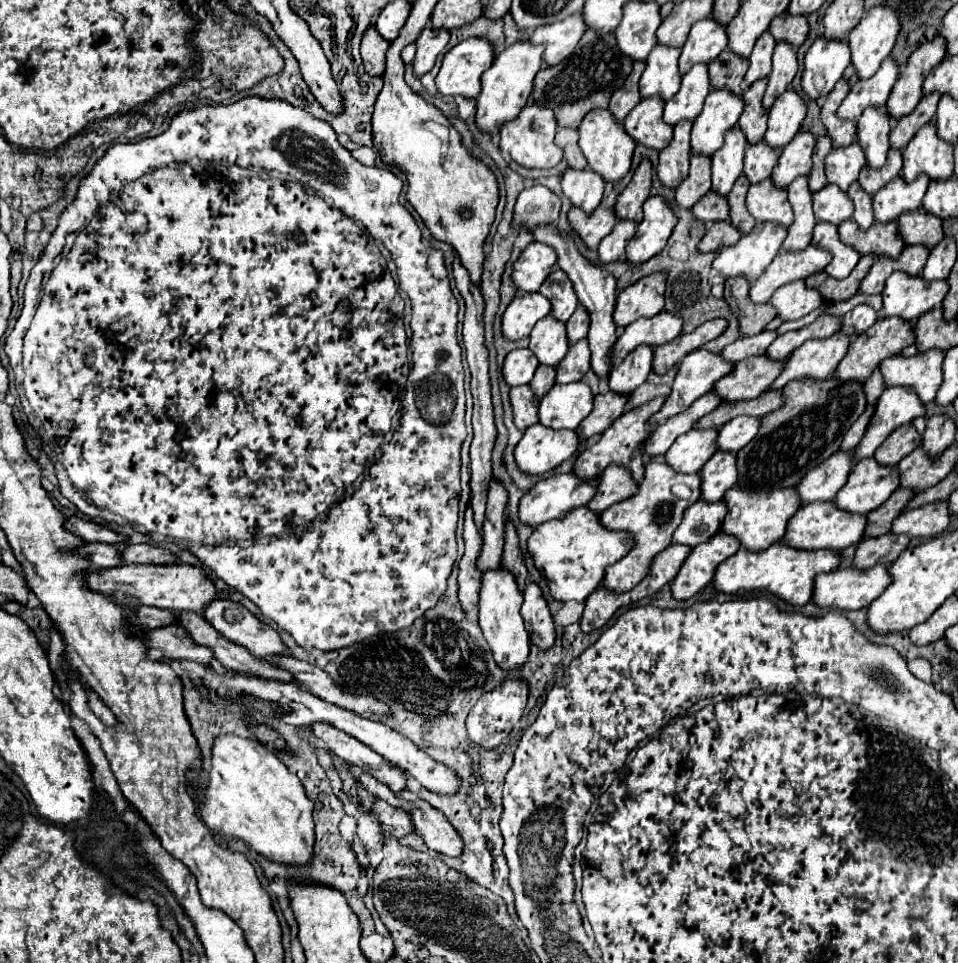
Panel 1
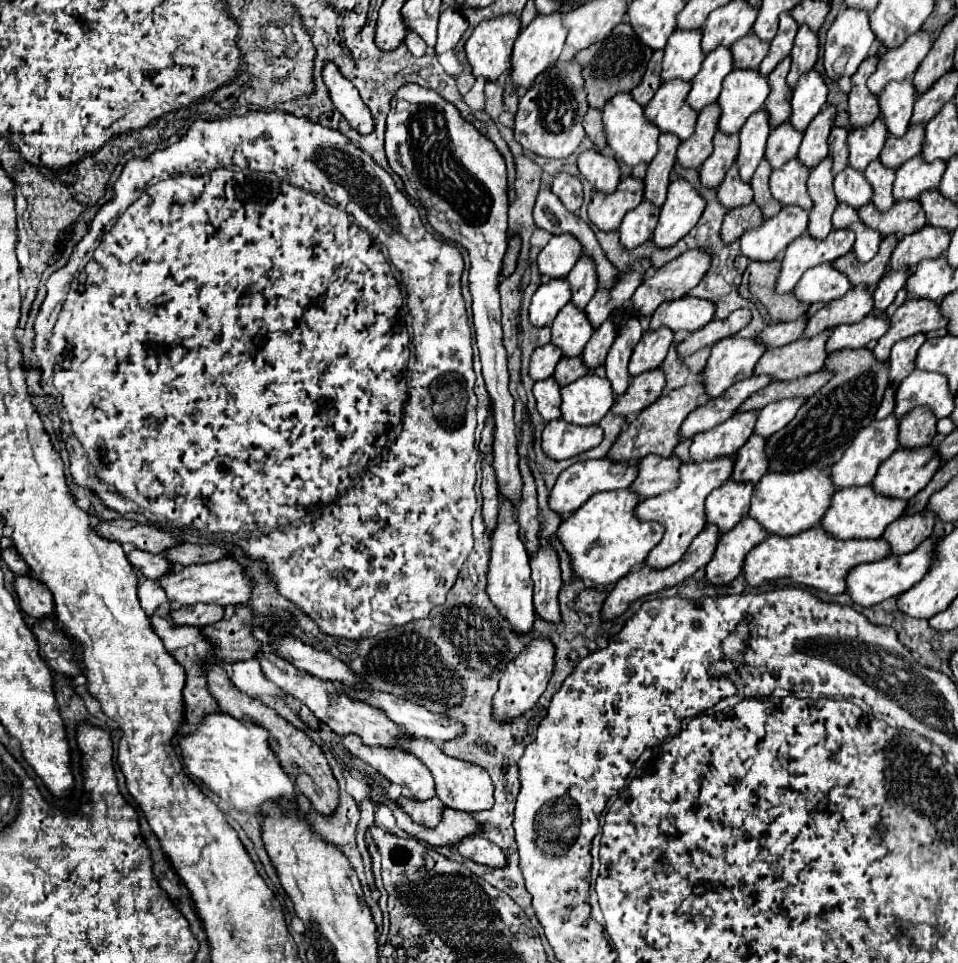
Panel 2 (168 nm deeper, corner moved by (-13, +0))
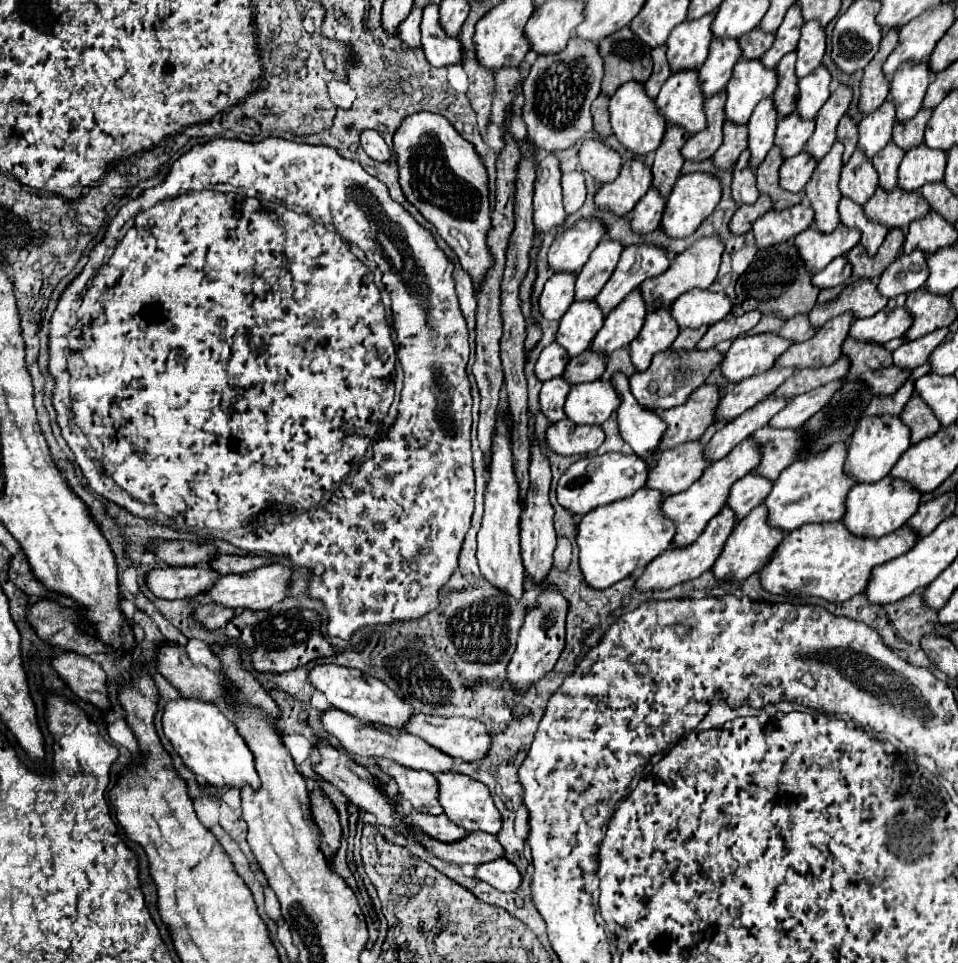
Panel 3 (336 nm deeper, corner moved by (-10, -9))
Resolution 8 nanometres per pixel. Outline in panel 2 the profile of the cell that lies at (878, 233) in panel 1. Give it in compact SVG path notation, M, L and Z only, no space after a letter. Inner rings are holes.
M917 199L897 201L895 207L889 209L887 213L879 213L873 207L873 203L869 203L859 209L859 219L869 229L881 233L881 237L887 237L887 235L905 237L905 235L911 235L927 225L925 213Z

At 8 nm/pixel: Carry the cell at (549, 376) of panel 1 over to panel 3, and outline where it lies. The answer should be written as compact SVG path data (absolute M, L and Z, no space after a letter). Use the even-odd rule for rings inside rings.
M588 348L568 362L564 378L570 380L572 386L582 382L594 382L604 374L604 370L606 370L606 354Z

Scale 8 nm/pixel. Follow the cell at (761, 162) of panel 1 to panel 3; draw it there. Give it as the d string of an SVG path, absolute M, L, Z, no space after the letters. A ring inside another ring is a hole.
M796 112L778 120L776 146L782 148L782 156L790 158L804 150L808 138L814 132L814 120L802 120Z

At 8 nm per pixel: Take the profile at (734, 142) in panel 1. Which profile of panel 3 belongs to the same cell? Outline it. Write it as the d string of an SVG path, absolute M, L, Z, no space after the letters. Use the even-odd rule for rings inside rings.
M766 98L762 100L762 104L754 108L752 118L748 120L750 130L748 146L752 150L750 168L758 168L764 162L768 150L774 146L776 124L778 124L778 112L774 112L774 100Z

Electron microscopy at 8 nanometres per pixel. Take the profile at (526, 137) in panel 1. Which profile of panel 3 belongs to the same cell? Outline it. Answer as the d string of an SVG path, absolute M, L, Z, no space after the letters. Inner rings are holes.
M570 38L570 44L556 54L538 56L530 74L524 80L524 122L528 126L528 138L536 148L558 152L570 148L576 140L584 138L592 130L590 104L600 94L602 84L602 56L598 56L598 44L590 40Z

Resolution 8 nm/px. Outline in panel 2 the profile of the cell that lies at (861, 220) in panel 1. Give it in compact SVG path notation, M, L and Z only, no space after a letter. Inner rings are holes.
M879 159L873 161L867 169L865 169L865 179L869 181L869 185L873 187L873 205L877 205L877 211L885 213L893 207L893 181L895 181L895 173L885 169Z

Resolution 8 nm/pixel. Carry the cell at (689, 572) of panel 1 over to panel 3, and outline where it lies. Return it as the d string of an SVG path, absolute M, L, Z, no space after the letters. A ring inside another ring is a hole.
M758 504L758 508L754 508L746 518L736 524L734 532L730 534L722 554L718 556L712 568L716 578L730 578L732 574L732 580L746 580L750 574L760 572L772 560L778 544L784 540L784 534L780 528L770 528L770 524L766 524L766 516L766 504Z

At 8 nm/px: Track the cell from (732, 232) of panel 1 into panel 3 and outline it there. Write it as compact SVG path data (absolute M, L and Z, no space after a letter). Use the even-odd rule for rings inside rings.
M760 196L754 204L750 204L750 206L740 206L738 210L736 210L736 214L732 216L732 220L730 220L730 230L732 230L732 234L736 234L736 236L740 236L740 234L746 234L750 228L752 228L752 224L756 222L756 218L760 218L764 212L768 212L768 210L772 210L772 200L770 200L770 196Z

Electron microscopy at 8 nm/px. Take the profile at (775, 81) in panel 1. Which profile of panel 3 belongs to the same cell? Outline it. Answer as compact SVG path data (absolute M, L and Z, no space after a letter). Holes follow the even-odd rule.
M810 20L802 26L802 36L798 42L798 62L796 62L796 74L798 78L810 74L816 70L822 62L822 56L826 52L826 32L818 24L818 20Z

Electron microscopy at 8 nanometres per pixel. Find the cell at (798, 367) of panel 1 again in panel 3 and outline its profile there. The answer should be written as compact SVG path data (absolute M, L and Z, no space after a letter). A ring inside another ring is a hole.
M888 306L874 314L872 318L854 320L850 328L850 336L858 340L872 340L876 344L884 344L892 338L900 338L912 324L912 316L906 308Z

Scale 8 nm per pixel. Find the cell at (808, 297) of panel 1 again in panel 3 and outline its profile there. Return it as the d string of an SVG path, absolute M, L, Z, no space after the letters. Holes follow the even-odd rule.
M840 256L836 260L832 260L822 272L814 274L812 282L818 286L818 288L834 288L838 284L842 284L846 278L850 278L852 274L852 268L850 268L850 262L846 260L846 256Z

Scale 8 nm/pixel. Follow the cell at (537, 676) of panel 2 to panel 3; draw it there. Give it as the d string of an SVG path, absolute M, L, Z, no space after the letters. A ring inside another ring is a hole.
M552 584L546 586L536 598L536 606L524 618L524 624L518 634L518 648L508 664L508 680L514 682L514 690L518 694L524 692L534 680L546 676L554 668L560 652L564 650L566 614L568 614L568 600L556 586Z

